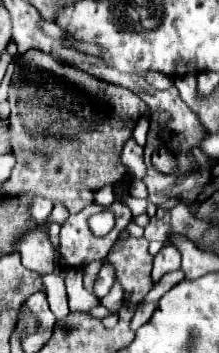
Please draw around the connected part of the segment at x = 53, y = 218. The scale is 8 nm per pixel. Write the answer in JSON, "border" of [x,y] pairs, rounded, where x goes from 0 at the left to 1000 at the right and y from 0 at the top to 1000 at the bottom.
{"border":[[[265,572],[265,578],[237,589],[237,601],[228,601],[228,612],[219,612],[219,629],[228,629],[228,635],[283,635],[301,618],[311,618],[311,589]]]}

